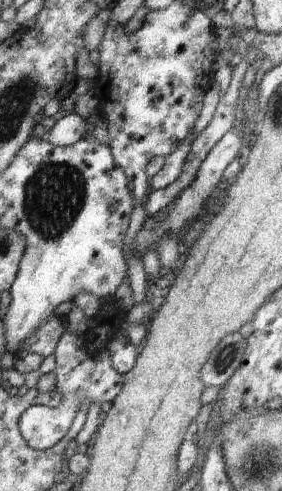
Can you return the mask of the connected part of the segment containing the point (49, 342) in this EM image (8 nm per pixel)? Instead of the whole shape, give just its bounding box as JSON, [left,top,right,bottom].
[19,315,65,356]

